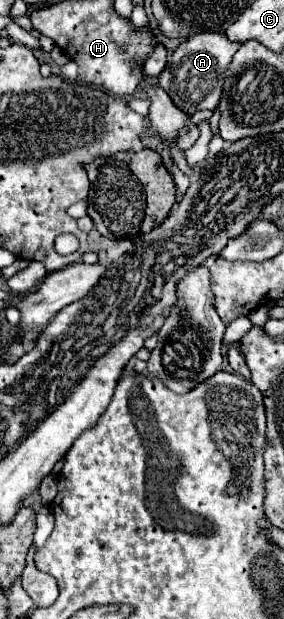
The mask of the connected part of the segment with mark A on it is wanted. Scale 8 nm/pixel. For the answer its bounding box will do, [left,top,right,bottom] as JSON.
[160,33,240,119]

